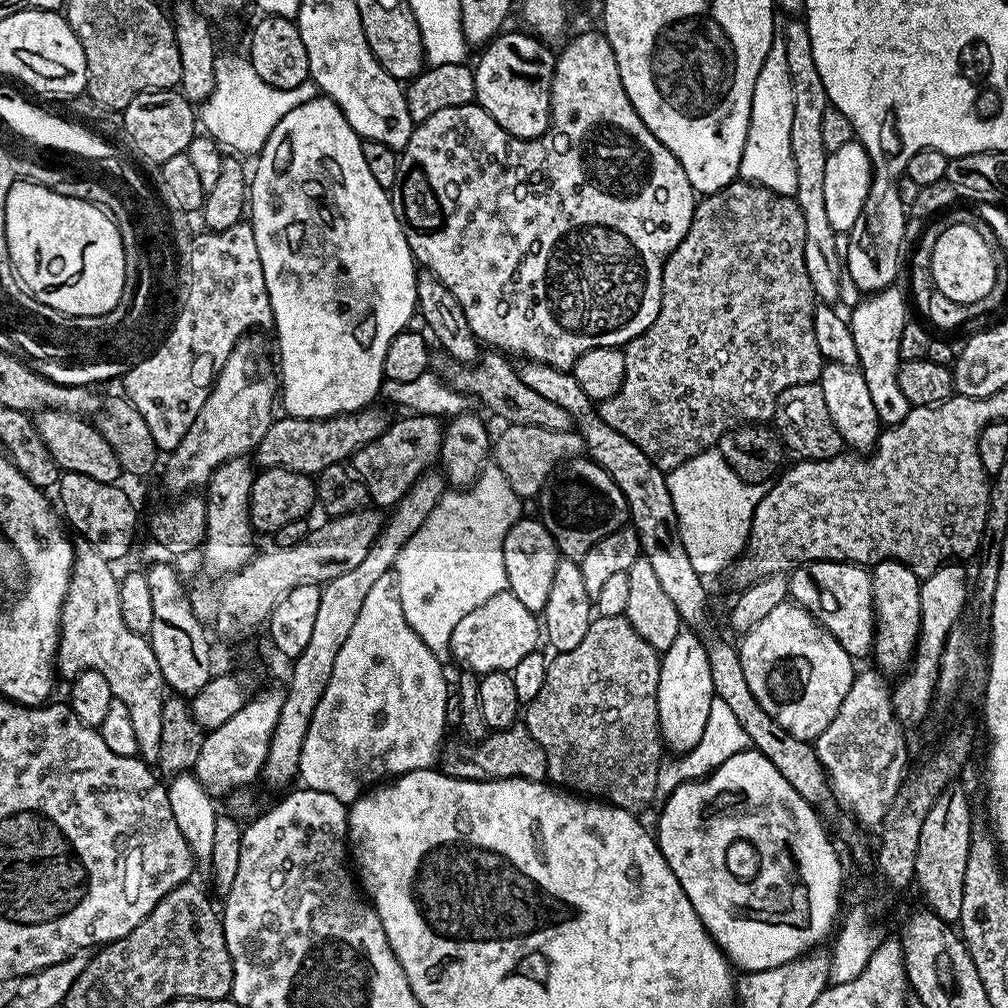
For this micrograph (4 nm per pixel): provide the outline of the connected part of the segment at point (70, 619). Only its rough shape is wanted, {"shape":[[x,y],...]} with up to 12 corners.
{"shape":[[77,539],[56,671],[110,682],[138,756],[162,746],[166,685],[122,618],[120,581]]}

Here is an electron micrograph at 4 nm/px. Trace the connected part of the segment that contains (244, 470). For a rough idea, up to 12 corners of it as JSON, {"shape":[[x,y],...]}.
{"shape":[[228,460],[206,485],[202,555],[236,572],[254,555],[254,468]]}

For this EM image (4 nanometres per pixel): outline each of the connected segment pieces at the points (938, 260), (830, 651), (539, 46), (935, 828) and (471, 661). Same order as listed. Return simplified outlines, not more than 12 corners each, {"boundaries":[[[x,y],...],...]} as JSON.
{"boundaries":[[[974,226],[942,231],[933,248],[935,291],[984,299],[994,259]],[[774,606],[738,644],[762,710],[830,726],[854,661],[809,612]],[[501,31],[475,103],[519,140],[548,129],[555,51]],[[960,782],[918,834],[915,887],[927,911],[962,914],[974,825]],[[510,591],[454,626],[467,671],[511,673],[537,651],[542,624]]]}

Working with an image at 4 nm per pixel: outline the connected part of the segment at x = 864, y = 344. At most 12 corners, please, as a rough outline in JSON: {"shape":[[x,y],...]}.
{"shape":[[899,287],[850,312],[858,370],[884,426],[913,408],[898,386]]}

